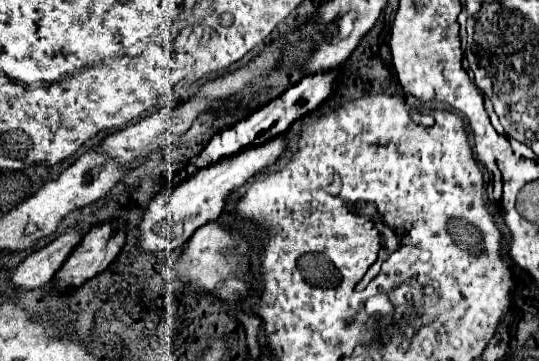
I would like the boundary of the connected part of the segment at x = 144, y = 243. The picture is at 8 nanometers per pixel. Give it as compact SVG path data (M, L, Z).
M273 138L261 146L249 148L239 152L237 156L225 158L219 164L199 170L195 176L191 176L189 180L185 180L179 188L173 190L171 198L169 198L169 212L165 220L153 220L153 212L149 212L149 206L143 214L143 220L139 224L139 248L143 252L171 252L179 246L183 246L197 228L213 222L219 218L225 198L239 188L241 184L245 184L249 178L253 178L261 168L273 164L279 154L285 150L285 144L281 138Z

